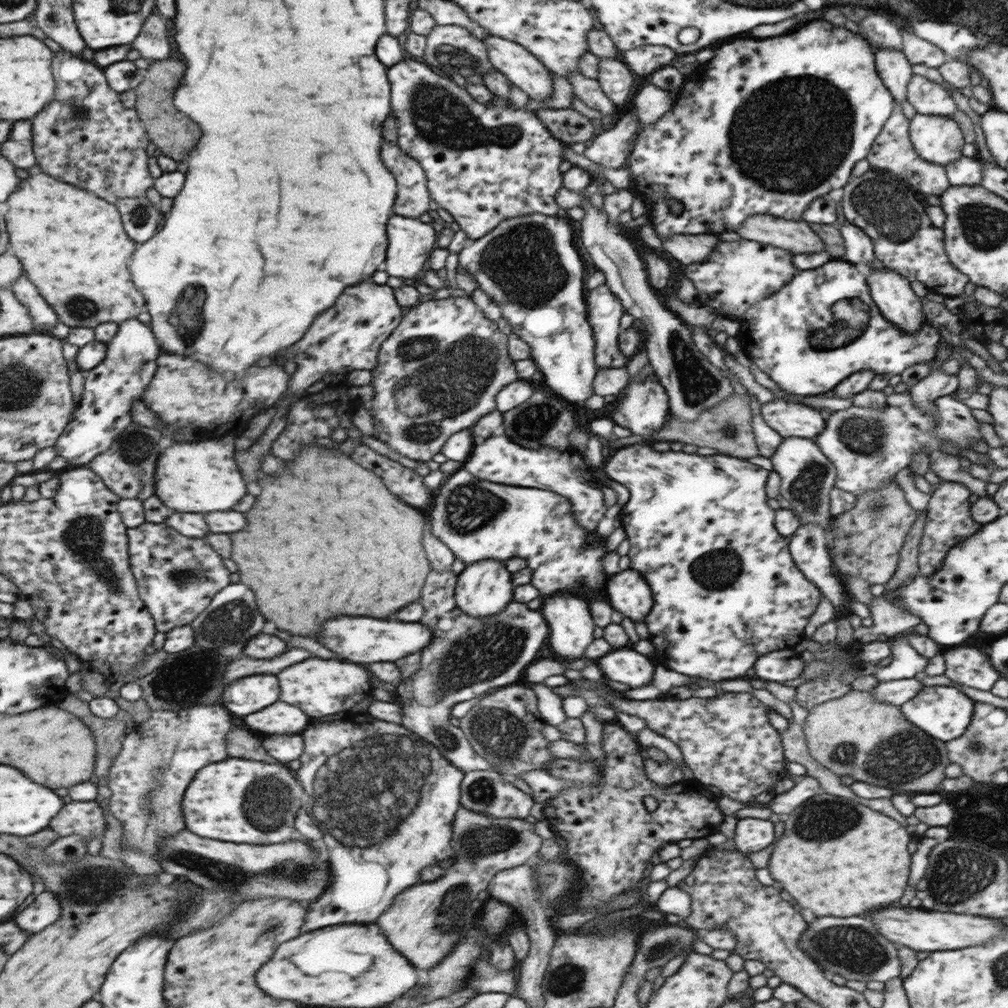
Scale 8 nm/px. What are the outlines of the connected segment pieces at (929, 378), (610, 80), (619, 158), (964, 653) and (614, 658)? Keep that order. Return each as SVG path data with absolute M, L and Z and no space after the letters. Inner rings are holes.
M932 369L925 377L908 390L917 409L925 413L935 413L933 400L954 392L959 384L956 374L947 374L941 369Z
M599 59L598 76L595 79L605 96L614 106L625 105L632 100L634 77L621 61Z
M633 109L627 114L615 116L615 123L586 144L582 155L607 168L623 167L640 125Z
M946 648L941 656L944 659L943 673L953 684L987 692L1000 677L999 672L991 667L989 658L975 648Z
M625 646L613 649L606 656L599 658L597 664L603 676L613 682L621 682L629 688L647 686L653 676L653 664L645 656Z

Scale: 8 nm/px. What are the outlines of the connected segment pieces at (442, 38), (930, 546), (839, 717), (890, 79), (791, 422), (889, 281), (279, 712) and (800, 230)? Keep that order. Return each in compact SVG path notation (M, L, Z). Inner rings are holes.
M435 25L425 38L426 46L419 59L435 71L436 75L450 78L452 74L459 74L459 76L467 78L467 76L481 77L494 72L482 40L474 38L467 29L461 26Z
M947 481L933 489L924 509L926 523L920 537L916 557L918 574L929 575L937 572L937 569L941 569L948 550L951 550L955 545L959 545L960 542L963 542L965 538L968 538L980 528L981 524L971 518L971 505L967 500L970 492L963 483Z
M849 691L845 696L825 701L808 710L802 726L808 753L821 766L840 776L851 776L855 781L866 782L879 788L899 792L933 792L945 778L943 770L949 763L946 743L931 738L919 728L909 724L899 706L875 702L871 692Z
M879 49L876 53L876 68L880 74L884 86L892 91L893 98L897 100L899 108L901 102L905 102L907 84L912 78L911 64L902 53L888 49Z
M775 399L760 406L760 415L781 438L803 437L815 439L823 430L823 418L817 409Z
M886 267L864 274L873 302L891 326L905 334L915 334L927 325L921 314L921 300L911 292L907 278Z
M275 702L261 712L249 714L245 724L265 734L301 734L309 724L309 716L299 706Z
M761 216L753 218L753 222L745 222L745 230L739 230L739 234L745 240L793 250L793 254L811 254L823 250L823 242L817 238L815 232L809 230L805 222L771 220L769 216Z

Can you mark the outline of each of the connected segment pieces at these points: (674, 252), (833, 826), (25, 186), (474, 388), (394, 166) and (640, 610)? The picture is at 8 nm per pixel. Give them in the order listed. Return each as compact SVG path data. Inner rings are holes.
M669 234L661 240L661 245L677 262L689 265L703 262L719 242L716 235Z
M820 792L783 817L783 832L774 844L766 868L775 884L781 884L801 908L811 910L815 916L859 916L901 898L909 874L909 840L907 830L899 822L863 804Z
M41 171L24 180L19 190L9 196L3 210L11 246L15 250L13 253L25 262L24 270L27 270L29 279L37 286L41 296L57 310L63 325L95 329L105 322L122 323L147 312L145 298L135 288L129 272L129 262L137 250L137 242L127 236L121 212L115 204Z
M471 298L430 299L404 311L400 324L380 345L377 366L370 371L369 384L374 394L369 414L375 425L375 438L386 442L401 456L425 463L440 452L452 434L473 426L479 418L495 410L495 394L519 379L503 350L505 334L497 330L495 321L487 320L483 312L475 308Z
M385 144L381 150L381 158L385 158L385 166L397 174L396 202L393 212L405 218L419 219L421 214L429 210L429 195L425 190L423 167L405 154L397 145Z
M628 568L609 577L604 599L632 622L643 622L652 610L651 588L639 572Z

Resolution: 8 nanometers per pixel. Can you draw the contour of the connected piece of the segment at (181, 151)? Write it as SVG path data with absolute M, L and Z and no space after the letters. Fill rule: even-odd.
M179 60L153 61L150 62L145 80L136 88L138 104L135 110L150 129L151 138L157 148L176 162L187 160L203 138L203 130L199 123L187 114L179 114L179 109L175 104L177 88L180 86L185 72L187 72L187 66ZM183 134L187 134L187 142L183 142L183 146L179 146L181 142L169 142L175 138L183 138Z

